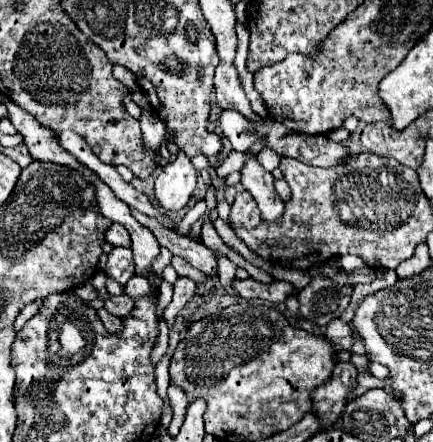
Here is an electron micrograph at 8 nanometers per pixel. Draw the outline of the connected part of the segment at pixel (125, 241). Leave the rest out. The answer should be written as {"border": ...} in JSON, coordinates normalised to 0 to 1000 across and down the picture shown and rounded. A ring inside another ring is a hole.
{"border":[[[259,507],[245,525],[245,548],[263,552],[263,557],[300,557],[300,529],[286,511]]]}

